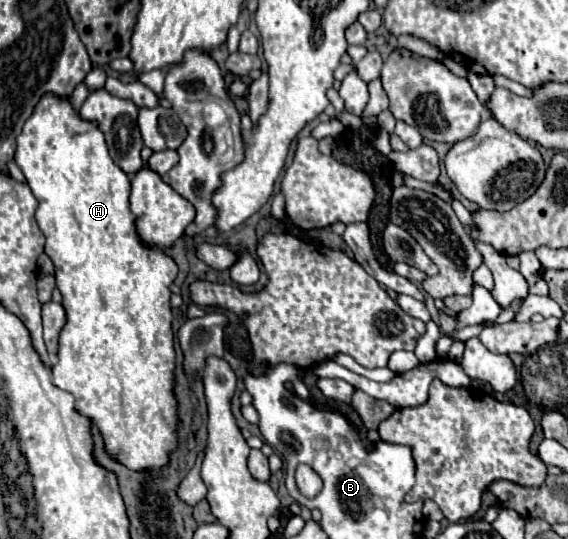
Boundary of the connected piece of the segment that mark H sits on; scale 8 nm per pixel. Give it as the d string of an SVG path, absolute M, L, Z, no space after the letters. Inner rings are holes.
M40 97L36 103L36 109L32 111L32 117L26 119L22 133L16 137L16 163L22 169L34 197L38 199L36 209L36 221L46 237L46 255L52 259L56 267L56 287L62 293L62 305L66 309L68 321L66 327L60 333L60 349L56 365L52 367L52 381L58 389L64 389L74 395L78 413L92 419L94 425L104 435L106 449L112 457L122 461L130 469L146 469L146 467L162 467L168 461L168 453L176 445L176 401L172 395L172 379L174 379L174 335L172 335L172 311L170 311L170 289L168 285L176 279L178 267L172 257L168 257L162 249L156 249L154 245L144 245L136 233L136 215L128 209L128 195L130 195L130 179L128 175L112 161L104 133L100 131L100 125L96 121L84 121L78 111L72 107L70 97Z

